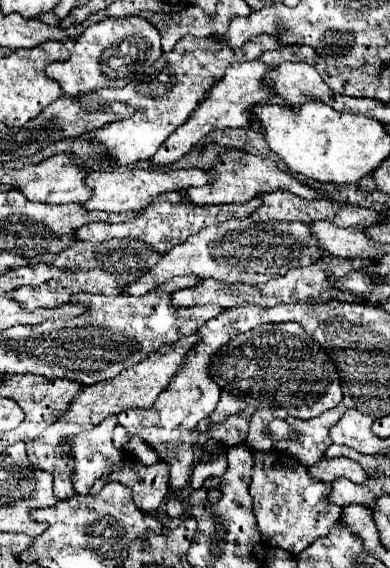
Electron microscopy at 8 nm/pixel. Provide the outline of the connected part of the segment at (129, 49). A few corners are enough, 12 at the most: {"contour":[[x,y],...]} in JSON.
{"contour":[[141,16],[89,26],[45,72],[63,94],[127,86],[159,30]]}

